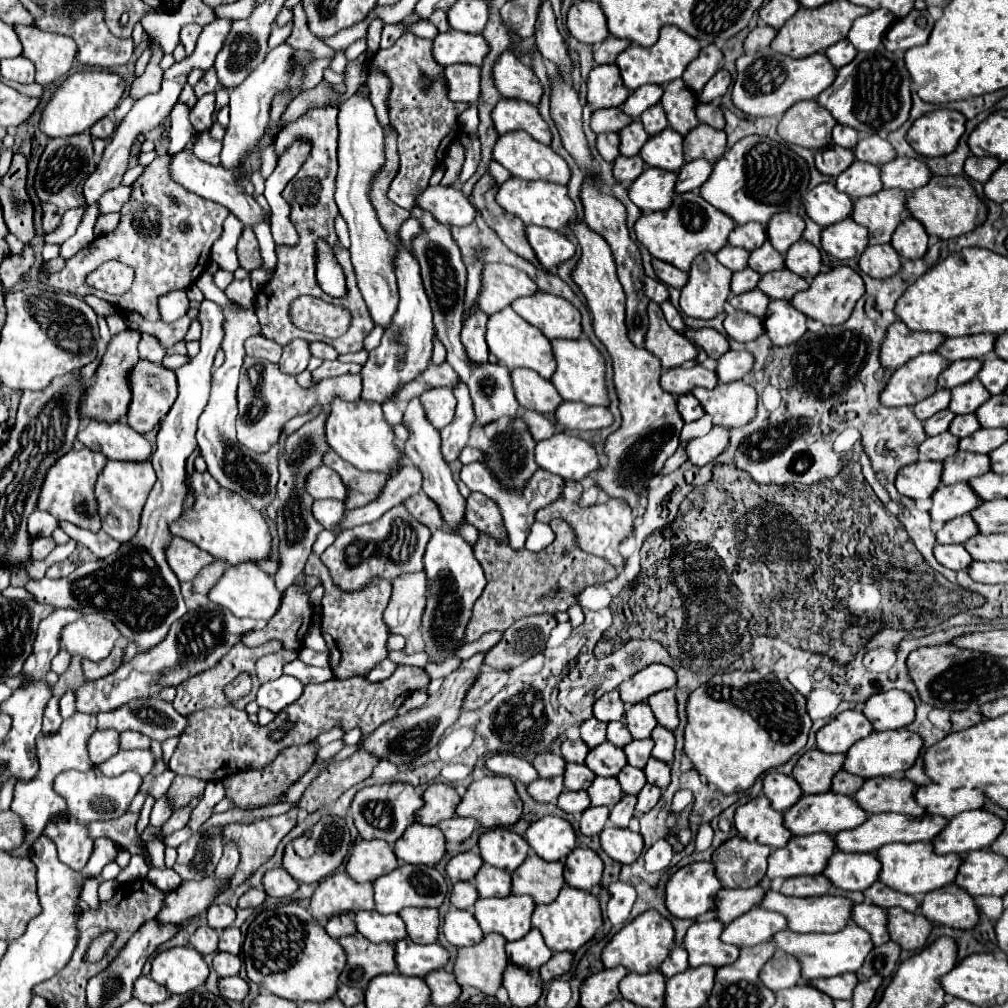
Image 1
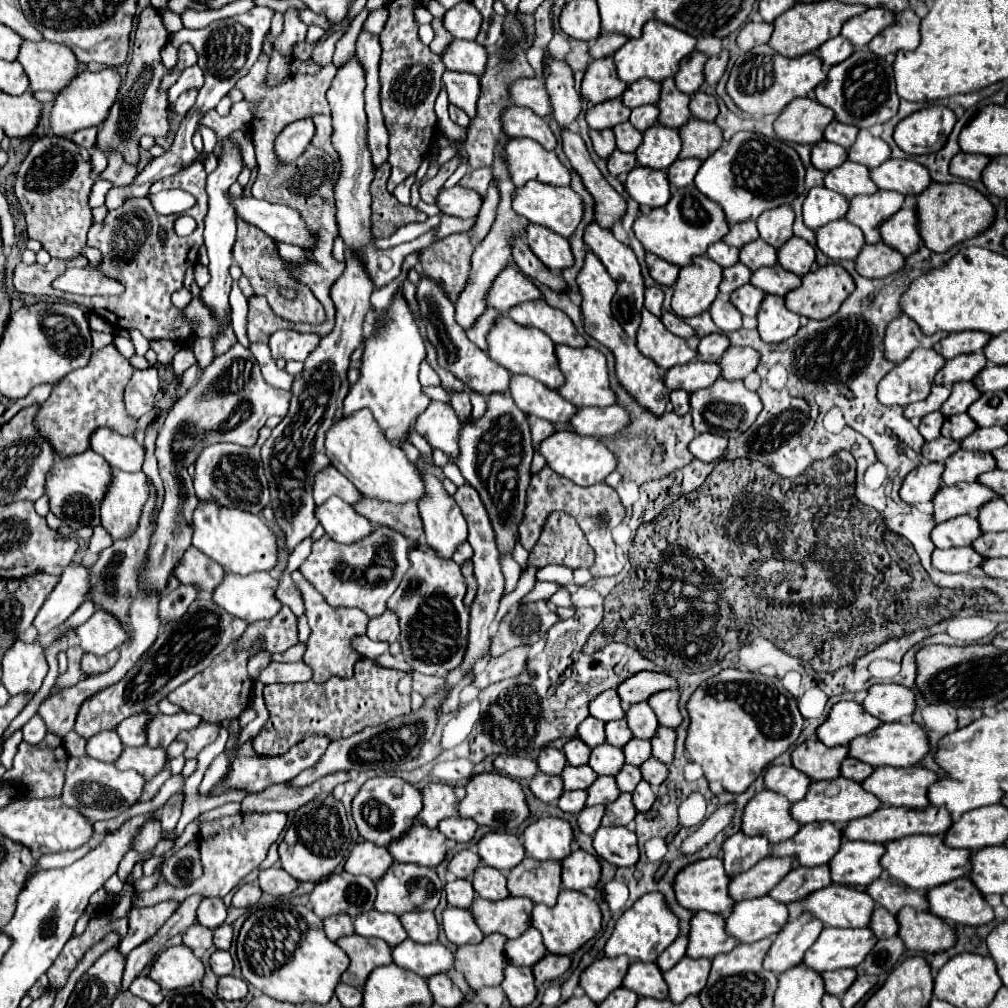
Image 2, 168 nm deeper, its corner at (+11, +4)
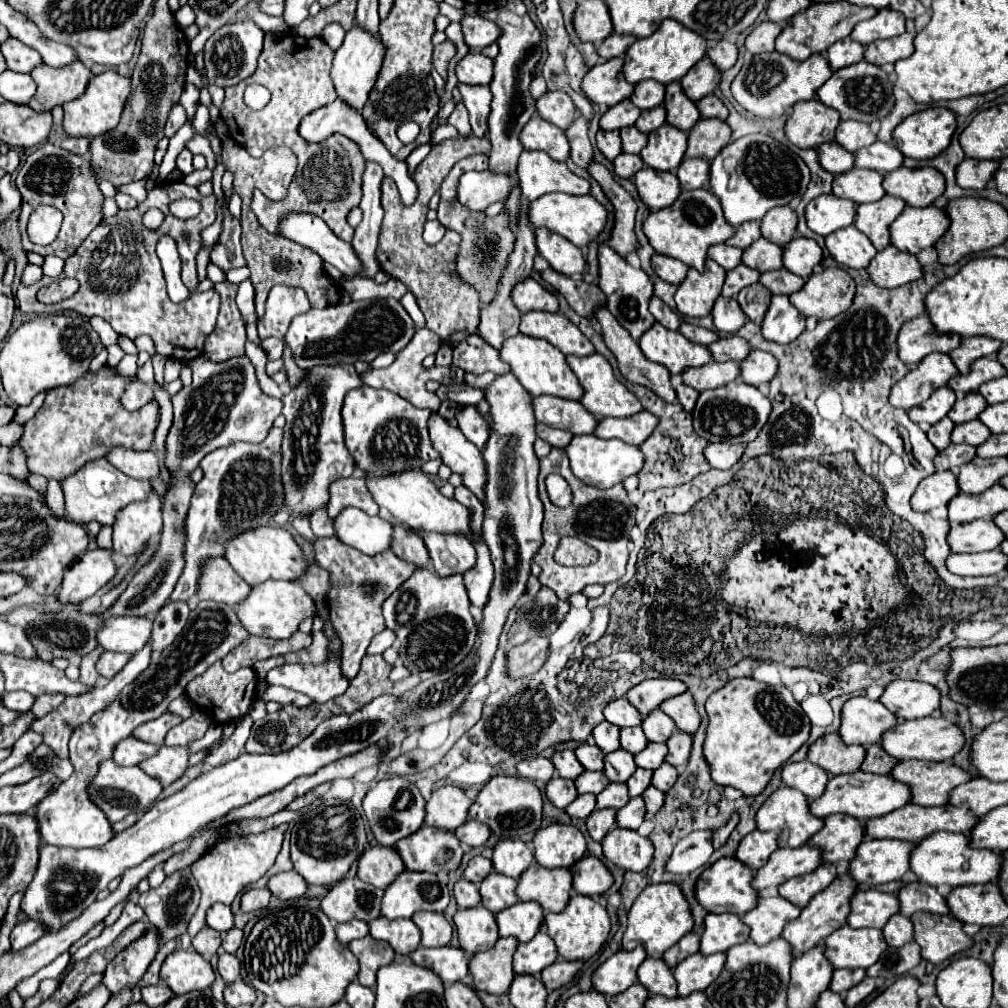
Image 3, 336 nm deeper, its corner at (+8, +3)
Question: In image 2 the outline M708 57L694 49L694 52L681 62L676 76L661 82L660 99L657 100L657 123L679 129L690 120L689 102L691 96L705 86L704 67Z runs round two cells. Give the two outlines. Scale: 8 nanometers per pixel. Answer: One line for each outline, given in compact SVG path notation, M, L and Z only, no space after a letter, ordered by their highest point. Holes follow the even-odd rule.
M694 49L690 56L680 64L680 70L676 73L675 84L680 92L693 96L705 86L704 67L709 56Z
M675 77L667 78L661 82L660 99L657 100L659 115L657 123L669 128L682 128L691 118L689 94L680 92L675 84Z

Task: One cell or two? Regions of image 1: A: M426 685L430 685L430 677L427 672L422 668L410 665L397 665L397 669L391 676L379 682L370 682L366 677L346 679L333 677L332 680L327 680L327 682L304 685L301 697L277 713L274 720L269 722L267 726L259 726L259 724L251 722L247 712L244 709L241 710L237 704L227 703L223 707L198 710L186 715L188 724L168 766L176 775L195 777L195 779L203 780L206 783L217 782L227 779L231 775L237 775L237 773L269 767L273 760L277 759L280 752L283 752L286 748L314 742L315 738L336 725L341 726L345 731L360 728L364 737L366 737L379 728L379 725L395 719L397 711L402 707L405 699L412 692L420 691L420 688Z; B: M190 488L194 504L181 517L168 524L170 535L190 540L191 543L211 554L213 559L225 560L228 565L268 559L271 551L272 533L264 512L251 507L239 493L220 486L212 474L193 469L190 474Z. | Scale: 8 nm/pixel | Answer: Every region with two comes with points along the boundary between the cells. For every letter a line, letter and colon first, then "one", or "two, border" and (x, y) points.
A: one
B: one

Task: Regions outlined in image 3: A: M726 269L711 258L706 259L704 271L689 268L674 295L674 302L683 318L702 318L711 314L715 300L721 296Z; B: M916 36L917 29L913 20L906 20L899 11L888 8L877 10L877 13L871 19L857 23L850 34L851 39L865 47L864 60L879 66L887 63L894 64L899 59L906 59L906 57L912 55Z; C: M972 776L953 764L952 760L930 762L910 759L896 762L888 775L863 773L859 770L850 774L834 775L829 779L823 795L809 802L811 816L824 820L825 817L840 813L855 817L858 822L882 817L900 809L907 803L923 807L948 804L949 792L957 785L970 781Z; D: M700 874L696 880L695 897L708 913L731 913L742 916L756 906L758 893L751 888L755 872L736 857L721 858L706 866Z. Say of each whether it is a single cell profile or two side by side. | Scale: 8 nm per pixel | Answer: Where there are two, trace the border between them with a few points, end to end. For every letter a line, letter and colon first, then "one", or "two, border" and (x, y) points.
A: one
B: two, border (906, 20), (905, 29), (900, 34), (878, 38), (864, 46)
C: two, border (888, 773), (892, 778), (902, 782), (908, 788), (910, 801)
D: one

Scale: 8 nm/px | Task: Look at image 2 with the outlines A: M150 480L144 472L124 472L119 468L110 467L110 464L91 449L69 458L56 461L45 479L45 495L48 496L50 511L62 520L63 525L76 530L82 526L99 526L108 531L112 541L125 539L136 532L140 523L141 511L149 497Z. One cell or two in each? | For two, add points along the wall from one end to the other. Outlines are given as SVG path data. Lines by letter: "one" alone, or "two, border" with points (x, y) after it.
A: two, border (112, 467), (111, 481), (100, 504), (101, 524)

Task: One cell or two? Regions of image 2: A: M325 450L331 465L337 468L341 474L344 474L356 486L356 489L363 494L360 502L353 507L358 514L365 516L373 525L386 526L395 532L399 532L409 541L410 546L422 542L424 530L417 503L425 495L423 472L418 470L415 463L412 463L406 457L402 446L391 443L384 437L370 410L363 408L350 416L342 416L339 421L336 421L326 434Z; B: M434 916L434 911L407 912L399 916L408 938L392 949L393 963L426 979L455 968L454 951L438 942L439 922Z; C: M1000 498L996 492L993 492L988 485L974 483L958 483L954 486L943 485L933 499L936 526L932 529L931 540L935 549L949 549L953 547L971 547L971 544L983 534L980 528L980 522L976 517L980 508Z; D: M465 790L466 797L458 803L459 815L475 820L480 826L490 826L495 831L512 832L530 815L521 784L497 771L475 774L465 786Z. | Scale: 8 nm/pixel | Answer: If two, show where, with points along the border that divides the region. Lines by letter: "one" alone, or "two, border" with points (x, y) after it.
A: two, border (363, 496), (366, 495), (391, 503), (408, 501), (416, 503)
B: two, border (408, 938), (410, 937), (420, 943), (437, 941)
C: two, border (975, 516), (973, 514), (956, 515), (946, 521), (937, 523)
D: one

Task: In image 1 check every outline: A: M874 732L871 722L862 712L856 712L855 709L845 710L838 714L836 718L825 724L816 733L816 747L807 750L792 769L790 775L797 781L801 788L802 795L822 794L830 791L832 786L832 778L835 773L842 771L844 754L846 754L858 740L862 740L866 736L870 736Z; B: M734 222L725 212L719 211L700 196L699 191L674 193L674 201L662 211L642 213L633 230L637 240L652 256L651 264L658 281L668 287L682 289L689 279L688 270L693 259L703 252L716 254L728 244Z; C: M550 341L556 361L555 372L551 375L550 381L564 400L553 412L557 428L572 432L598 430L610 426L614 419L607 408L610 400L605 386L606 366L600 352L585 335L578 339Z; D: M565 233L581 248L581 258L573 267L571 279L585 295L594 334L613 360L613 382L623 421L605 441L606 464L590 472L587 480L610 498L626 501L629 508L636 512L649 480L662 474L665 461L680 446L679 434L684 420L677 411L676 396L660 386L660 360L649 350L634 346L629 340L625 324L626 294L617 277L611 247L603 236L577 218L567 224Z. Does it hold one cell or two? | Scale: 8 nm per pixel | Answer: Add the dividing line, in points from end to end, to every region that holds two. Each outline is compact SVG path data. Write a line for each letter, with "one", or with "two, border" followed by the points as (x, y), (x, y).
A: two, border (816, 746), (823, 752), (839, 752), (843, 755)
B: two, border (652, 258), (662, 259), (687, 272)
C: two, border (564, 401), (573, 400), (591, 405), (604, 405), (606, 407)
D: one

